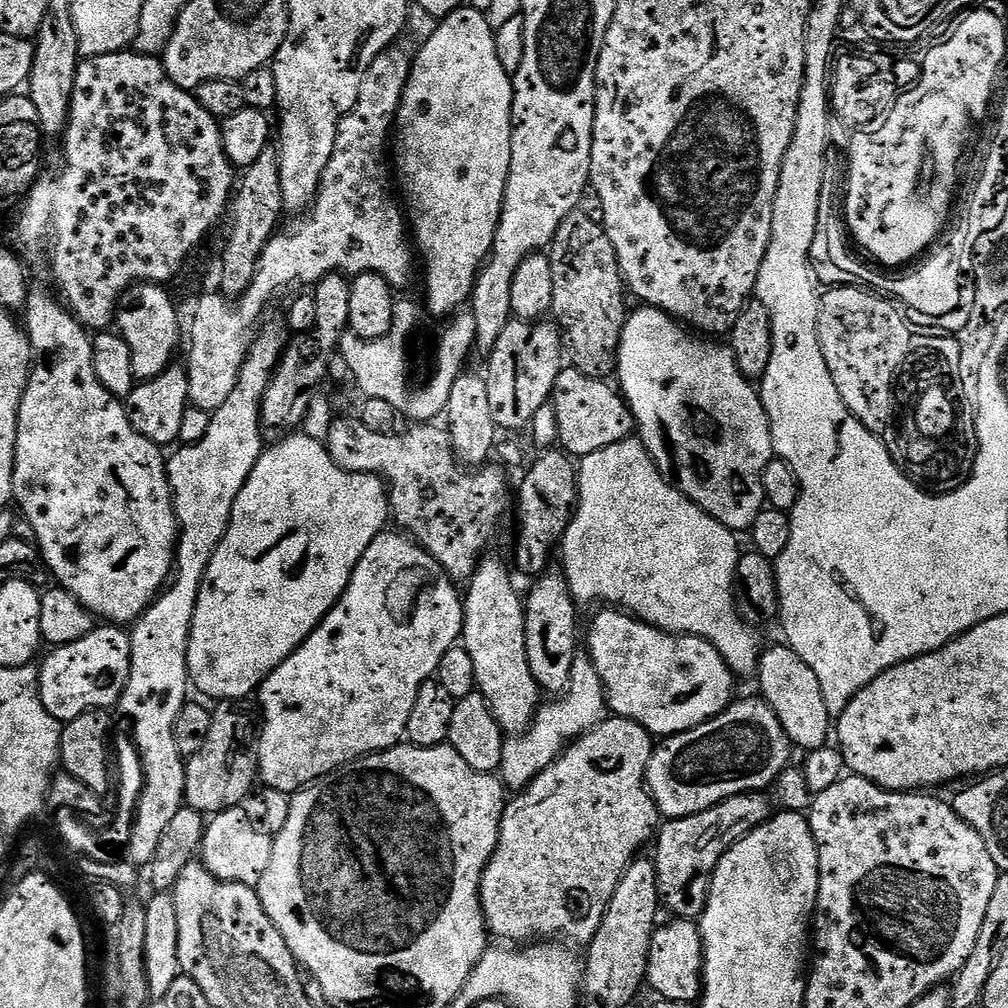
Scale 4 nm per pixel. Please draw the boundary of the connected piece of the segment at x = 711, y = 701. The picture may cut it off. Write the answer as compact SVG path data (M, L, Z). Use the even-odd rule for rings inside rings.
M611 606L605 607L604 612L600 612L592 620L592 625L588 628L588 649L587 655L590 657L592 665L598 670L600 681L604 687L604 695L606 697L606 704L615 715L626 718L627 720L636 720L641 724L647 732L652 733L656 738L667 738L670 736L677 736L691 728L697 728L705 724L710 718L714 718L718 714L722 714L734 703L734 695L732 691L735 690L737 681L728 664L723 660L722 654L713 646L710 641L703 640L700 637L694 636L678 636L675 632L664 632L661 628L650 626L646 622L637 620L635 616L629 616L623 610L617 610Z

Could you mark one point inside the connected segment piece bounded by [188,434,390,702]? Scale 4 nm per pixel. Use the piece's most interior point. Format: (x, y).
(299, 527)

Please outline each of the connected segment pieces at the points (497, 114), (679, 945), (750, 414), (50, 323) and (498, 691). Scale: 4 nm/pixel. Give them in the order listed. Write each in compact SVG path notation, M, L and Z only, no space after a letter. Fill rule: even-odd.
M473 6L457 9L444 17L433 27L427 40L419 45L420 53L415 53L412 69L408 75L406 90L402 96L400 109L396 115L394 129L394 176L398 181L398 188L404 191L402 204L406 209L406 220L410 225L411 235L414 237L414 248L424 259L424 288L428 291L428 308L436 316L451 317L459 313L472 299L472 291L476 285L476 277L480 275L492 250L494 234L500 221L500 211L504 205L506 182L510 174L510 142L512 141L512 76L502 70L502 62L498 62L496 49L496 34L487 21L485 13Z
M696 920L671 921L673 924L657 927L652 934L648 955L647 987L653 988L661 1000L686 1002L691 1005L702 995L704 978L704 940L700 937L700 926Z
M640 306L640 309L633 316L631 313L625 319L622 338L620 339L620 352L616 356L615 375L620 376L618 388L624 397L624 401L628 403L628 409L632 412L635 427L638 429L638 439L646 451L652 455L653 462L656 463L658 470L666 477L668 483L676 485L686 499L693 500L706 514L712 515L730 531L735 534L743 534L742 532L747 533L751 530L754 526L754 518L758 518L758 514L766 507L764 491L762 490L762 474L770 461L774 459L772 431L764 404L760 400L757 385L753 381L747 380L742 374L742 370L738 370L731 347L724 345L723 348L720 344L723 343L701 338L699 335L685 330L672 317L667 316L664 312L659 312L657 308Z
M33 287L28 294L28 303L26 305L26 313L28 312L26 318L24 317L26 323L26 331L28 333L28 341L32 344L33 353L36 357L34 360L34 367L31 376L28 377L28 385L24 391L24 397L20 403L20 418L18 422L18 438L16 439L16 462L14 466L14 490L12 491L15 503L18 505L20 503L19 511L22 513L24 511L24 516L28 519L28 524L32 527L31 535L34 537L34 543L37 548L40 549L40 555L44 557L44 563L50 573L51 579L55 581L59 587L64 588L70 594L74 594L74 598L78 598L78 602L84 608L87 608L89 612L92 613L93 617L102 619L104 622L111 622L116 626L128 626L131 625L140 615L145 612L145 610L156 601L157 596L160 595L162 589L169 583L170 577L174 572L174 561L176 558L176 542L180 535L180 524L176 521L176 511L174 510L174 502L172 501L172 487L168 481L168 466L166 463L166 456L163 452L161 445L150 442L150 438L146 438L142 434L138 434L138 430L134 430L134 426L130 422L128 417L127 407L117 397L110 394L110 390L106 390L106 386L102 386L102 382L98 382L98 374L94 374L94 350L92 349L93 337L90 335L89 329L85 328L84 325L79 324L76 321L76 317L64 307L63 303L51 291L47 292L44 288Z
M489 555L467 581L464 601L464 631L462 647L474 662L476 692L490 706L500 729L516 738L528 731L536 710L542 703L542 693L530 674L526 658L526 622L524 600L516 593L516 584L508 568L498 557Z

